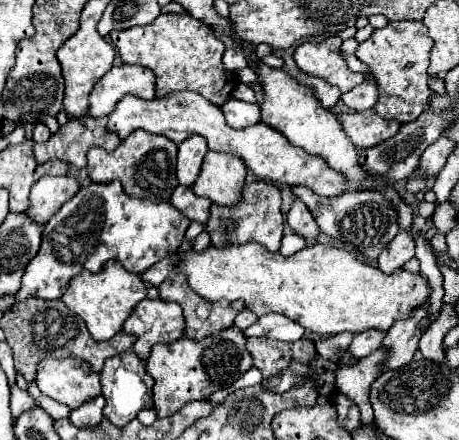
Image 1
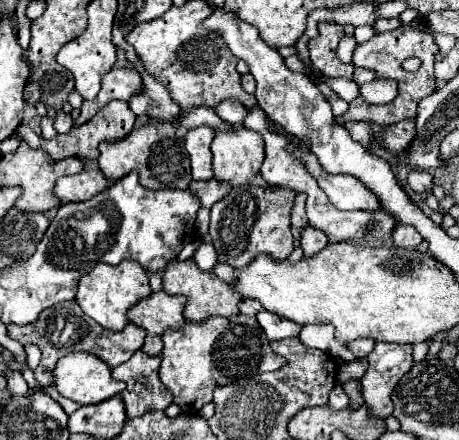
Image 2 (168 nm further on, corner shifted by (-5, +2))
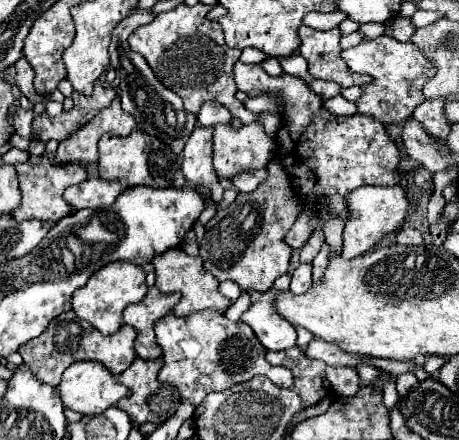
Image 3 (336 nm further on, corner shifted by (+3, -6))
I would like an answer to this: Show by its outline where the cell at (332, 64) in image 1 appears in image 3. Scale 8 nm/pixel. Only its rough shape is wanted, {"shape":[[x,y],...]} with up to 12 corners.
{"shape":[[300,26],[298,52],[312,78],[340,86],[372,82],[340,58],[340,30]]}

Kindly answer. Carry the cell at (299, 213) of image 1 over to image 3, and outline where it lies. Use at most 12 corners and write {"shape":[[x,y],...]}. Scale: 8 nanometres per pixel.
{"shape":[[302,262],[292,274],[290,292],[304,294],[312,286],[312,266]]}

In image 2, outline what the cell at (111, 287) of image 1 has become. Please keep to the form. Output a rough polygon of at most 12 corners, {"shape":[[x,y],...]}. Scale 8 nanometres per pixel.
{"shape":[[98,262],[76,302],[102,328],[122,330],[152,290],[138,262]]}

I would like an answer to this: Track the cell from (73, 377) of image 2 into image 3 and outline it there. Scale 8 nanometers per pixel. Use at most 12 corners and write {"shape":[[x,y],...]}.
{"shape":[[70,364],[58,392],[66,408],[102,414],[128,394],[104,364]]}

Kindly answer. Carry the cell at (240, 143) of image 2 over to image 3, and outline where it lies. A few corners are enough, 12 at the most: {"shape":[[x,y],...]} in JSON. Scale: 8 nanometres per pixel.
{"shape":[[218,124],[214,168],[232,178],[266,168],[274,140],[262,124]]}

